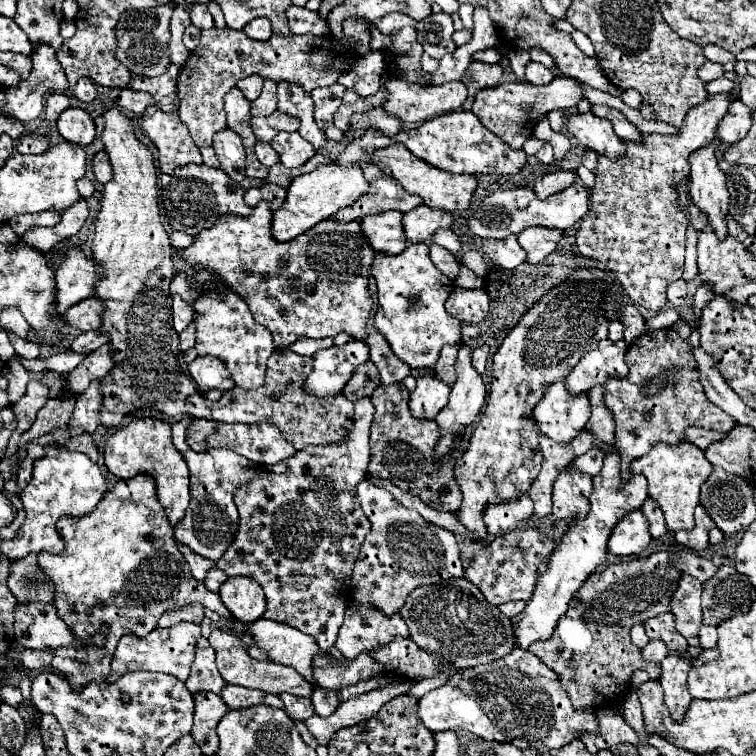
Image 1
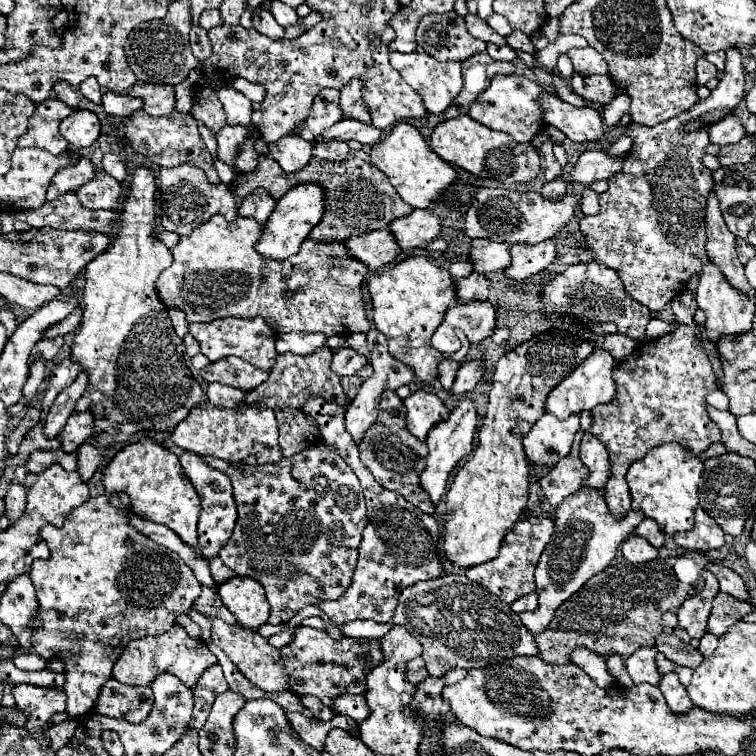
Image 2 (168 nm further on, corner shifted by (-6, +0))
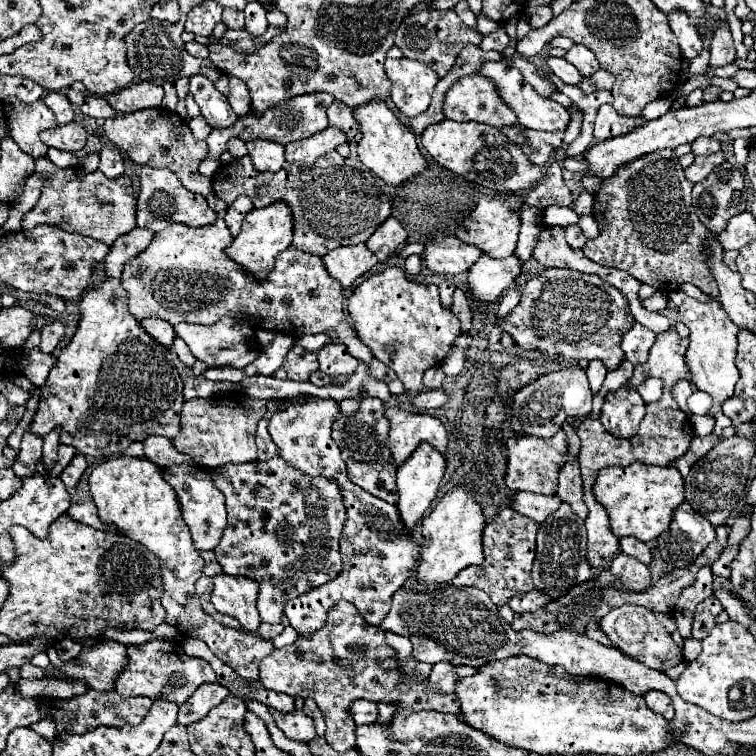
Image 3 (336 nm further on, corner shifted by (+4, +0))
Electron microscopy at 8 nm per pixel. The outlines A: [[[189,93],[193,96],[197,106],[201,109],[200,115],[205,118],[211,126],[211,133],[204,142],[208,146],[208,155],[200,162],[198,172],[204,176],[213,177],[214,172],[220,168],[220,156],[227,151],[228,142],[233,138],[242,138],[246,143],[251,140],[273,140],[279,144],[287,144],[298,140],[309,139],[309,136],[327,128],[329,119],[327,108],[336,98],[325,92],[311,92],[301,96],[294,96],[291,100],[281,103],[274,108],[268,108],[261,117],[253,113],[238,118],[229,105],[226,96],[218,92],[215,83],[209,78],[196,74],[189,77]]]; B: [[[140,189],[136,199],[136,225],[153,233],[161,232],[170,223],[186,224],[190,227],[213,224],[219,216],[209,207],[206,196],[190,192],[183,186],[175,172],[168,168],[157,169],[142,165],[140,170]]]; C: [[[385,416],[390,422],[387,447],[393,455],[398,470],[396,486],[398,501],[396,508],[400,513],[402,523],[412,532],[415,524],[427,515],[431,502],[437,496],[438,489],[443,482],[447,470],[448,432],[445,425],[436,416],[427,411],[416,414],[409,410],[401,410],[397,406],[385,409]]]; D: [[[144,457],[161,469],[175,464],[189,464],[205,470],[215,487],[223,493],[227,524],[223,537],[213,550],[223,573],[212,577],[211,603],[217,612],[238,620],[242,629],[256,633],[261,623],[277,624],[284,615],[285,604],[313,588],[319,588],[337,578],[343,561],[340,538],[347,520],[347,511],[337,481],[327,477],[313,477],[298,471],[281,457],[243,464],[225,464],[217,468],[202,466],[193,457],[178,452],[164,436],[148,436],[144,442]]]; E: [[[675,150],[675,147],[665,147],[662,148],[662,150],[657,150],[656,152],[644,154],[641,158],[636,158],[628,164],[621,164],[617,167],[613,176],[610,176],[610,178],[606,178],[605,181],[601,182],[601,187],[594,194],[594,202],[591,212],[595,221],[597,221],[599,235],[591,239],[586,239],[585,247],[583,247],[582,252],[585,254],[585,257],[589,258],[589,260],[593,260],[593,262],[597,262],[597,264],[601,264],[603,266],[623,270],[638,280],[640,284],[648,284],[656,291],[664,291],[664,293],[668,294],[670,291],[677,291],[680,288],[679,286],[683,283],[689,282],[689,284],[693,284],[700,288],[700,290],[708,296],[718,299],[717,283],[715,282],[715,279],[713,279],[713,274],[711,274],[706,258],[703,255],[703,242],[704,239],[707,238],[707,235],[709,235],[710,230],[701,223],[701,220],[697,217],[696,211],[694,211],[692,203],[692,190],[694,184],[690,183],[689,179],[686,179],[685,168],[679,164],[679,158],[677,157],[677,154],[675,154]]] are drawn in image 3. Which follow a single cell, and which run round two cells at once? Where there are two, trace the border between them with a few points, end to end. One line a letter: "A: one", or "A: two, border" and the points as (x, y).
A: two, border (238, 118), (227, 127), (214, 127), (212, 129)
B: one
C: two, border (445, 455), (424, 440), (398, 466)
D: two, border (223, 573), (250, 577), (258, 585), (255, 605), (262, 622)
E: one

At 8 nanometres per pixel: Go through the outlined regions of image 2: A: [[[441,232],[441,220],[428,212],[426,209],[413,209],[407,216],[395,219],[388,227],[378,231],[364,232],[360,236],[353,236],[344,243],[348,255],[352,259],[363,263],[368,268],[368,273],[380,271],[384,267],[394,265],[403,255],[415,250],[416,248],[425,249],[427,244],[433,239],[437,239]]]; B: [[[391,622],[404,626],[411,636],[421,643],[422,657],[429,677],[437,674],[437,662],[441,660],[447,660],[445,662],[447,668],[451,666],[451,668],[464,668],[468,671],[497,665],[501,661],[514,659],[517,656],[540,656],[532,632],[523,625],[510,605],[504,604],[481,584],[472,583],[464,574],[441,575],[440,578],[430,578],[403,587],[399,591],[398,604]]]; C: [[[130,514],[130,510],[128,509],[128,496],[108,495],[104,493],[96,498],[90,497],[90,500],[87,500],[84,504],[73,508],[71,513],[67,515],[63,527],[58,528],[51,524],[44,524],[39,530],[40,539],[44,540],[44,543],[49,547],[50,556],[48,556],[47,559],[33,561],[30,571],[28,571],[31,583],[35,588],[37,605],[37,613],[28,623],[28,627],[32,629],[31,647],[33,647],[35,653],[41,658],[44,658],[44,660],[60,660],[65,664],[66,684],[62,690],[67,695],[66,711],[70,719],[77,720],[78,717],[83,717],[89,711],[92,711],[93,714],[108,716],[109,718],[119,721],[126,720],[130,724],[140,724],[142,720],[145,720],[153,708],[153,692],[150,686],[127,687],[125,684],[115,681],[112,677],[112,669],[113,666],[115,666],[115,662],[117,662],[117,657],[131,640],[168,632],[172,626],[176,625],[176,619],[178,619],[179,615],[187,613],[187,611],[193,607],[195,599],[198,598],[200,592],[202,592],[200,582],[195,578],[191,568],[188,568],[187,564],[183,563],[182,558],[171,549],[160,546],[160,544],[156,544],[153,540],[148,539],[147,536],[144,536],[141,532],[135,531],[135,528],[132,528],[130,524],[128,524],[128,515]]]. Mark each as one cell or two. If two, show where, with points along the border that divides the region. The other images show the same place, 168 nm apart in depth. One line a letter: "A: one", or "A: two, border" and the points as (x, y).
A: two, border (388, 227), (388, 231), (403, 254)
B: one
C: two, border (112, 677), (109, 677), (101, 685), (91, 708), (92, 710)

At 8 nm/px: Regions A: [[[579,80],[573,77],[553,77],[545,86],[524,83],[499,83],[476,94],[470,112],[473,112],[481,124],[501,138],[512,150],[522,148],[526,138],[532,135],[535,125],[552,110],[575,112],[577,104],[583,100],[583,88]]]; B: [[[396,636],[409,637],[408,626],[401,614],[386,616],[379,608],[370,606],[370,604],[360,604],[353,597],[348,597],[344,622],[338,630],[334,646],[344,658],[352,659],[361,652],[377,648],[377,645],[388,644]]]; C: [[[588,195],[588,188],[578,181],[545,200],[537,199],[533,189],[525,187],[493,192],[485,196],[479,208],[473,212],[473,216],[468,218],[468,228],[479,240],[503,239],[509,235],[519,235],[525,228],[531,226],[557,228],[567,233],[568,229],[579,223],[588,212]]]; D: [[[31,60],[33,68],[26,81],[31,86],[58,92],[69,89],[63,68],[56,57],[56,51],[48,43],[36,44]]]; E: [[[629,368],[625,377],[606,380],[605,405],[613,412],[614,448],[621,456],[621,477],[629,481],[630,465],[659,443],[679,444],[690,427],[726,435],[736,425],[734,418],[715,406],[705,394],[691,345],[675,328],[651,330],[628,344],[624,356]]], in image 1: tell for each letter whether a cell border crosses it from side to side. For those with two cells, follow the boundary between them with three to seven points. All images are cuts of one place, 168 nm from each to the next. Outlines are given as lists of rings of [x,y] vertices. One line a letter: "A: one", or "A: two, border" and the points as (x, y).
A: one
B: one
C: one
D: one
E: one

